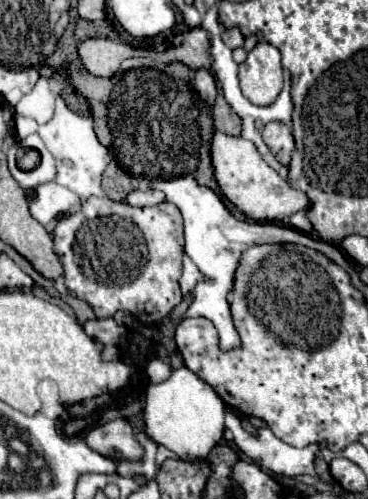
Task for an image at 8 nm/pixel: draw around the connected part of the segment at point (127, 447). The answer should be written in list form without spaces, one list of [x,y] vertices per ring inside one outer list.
[[[113,419],[97,429],[91,429],[85,435],[85,443],[105,457],[117,457],[117,461],[143,461],[143,447],[125,419]]]

